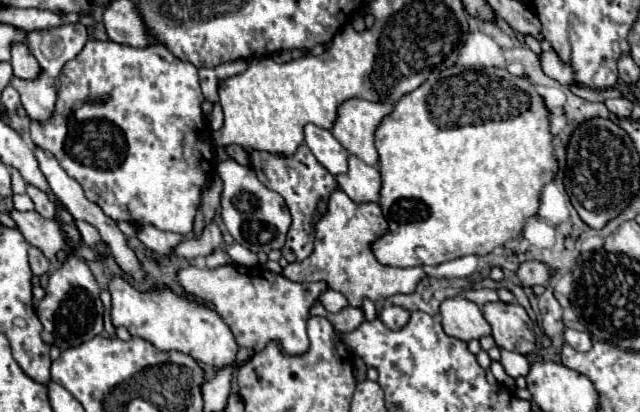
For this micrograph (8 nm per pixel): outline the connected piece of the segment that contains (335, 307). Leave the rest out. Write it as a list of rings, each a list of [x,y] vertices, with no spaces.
[[[330,288],[320,296],[320,300],[322,300],[322,306],[324,306],[328,312],[340,312],[342,308],[348,306],[348,300],[346,300],[340,292],[330,290]]]

